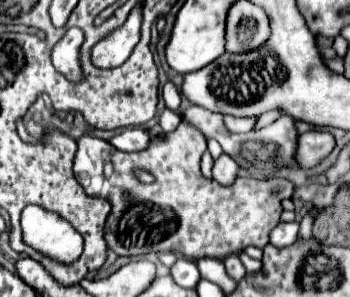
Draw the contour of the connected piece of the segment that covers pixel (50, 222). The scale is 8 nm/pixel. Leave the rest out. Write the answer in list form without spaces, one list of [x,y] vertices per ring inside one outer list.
[[[28,205],[22,211],[22,241],[58,263],[70,264],[83,251],[82,236],[58,214]]]

